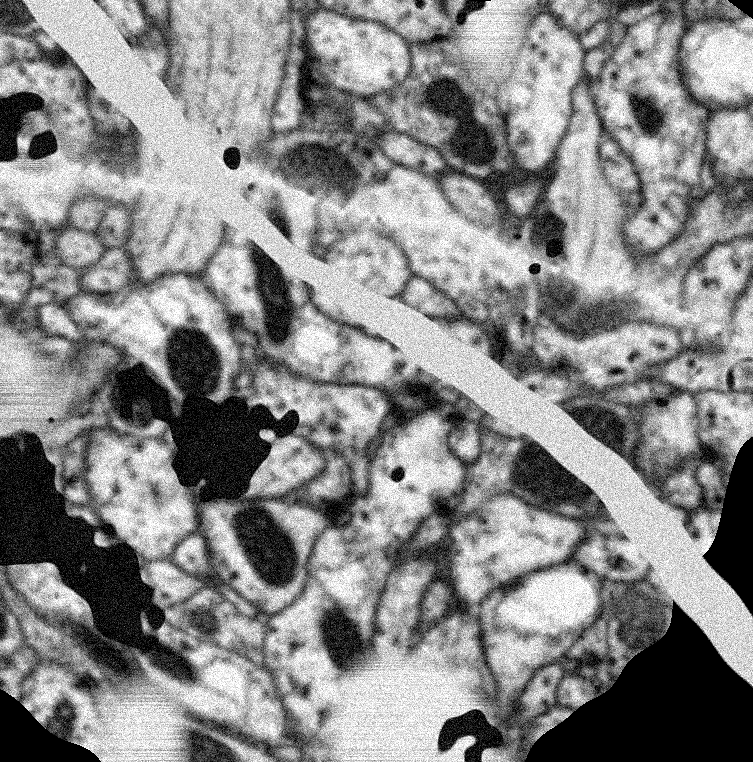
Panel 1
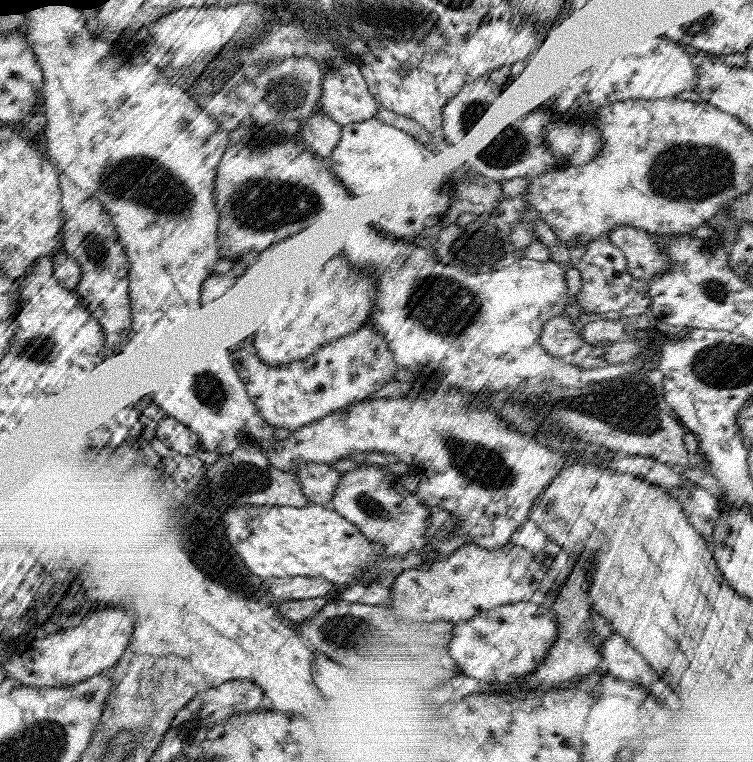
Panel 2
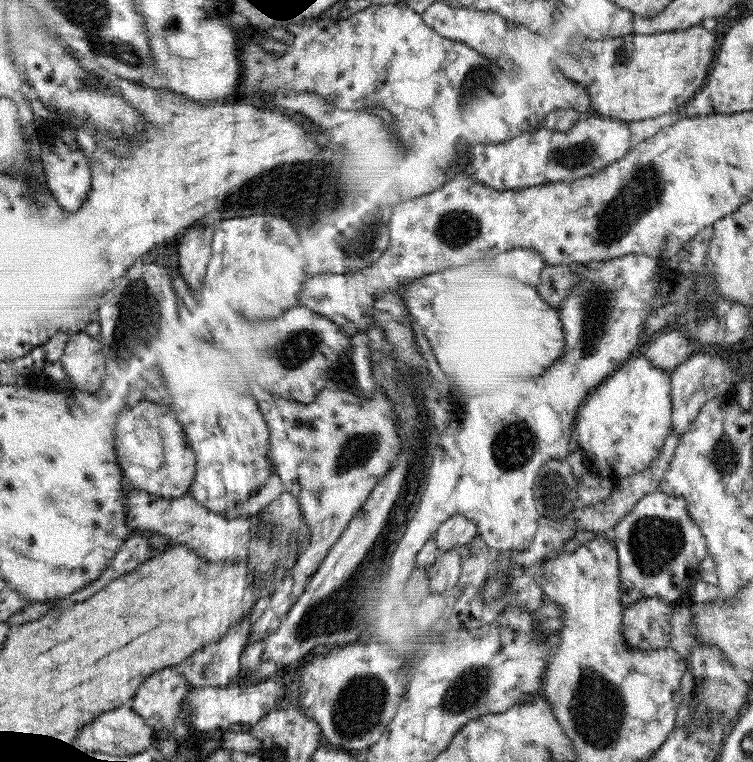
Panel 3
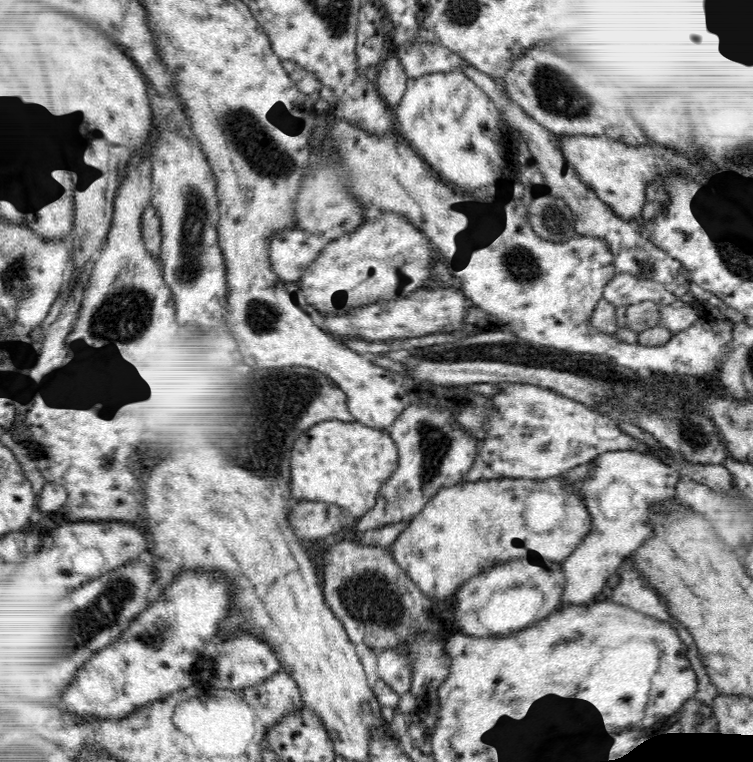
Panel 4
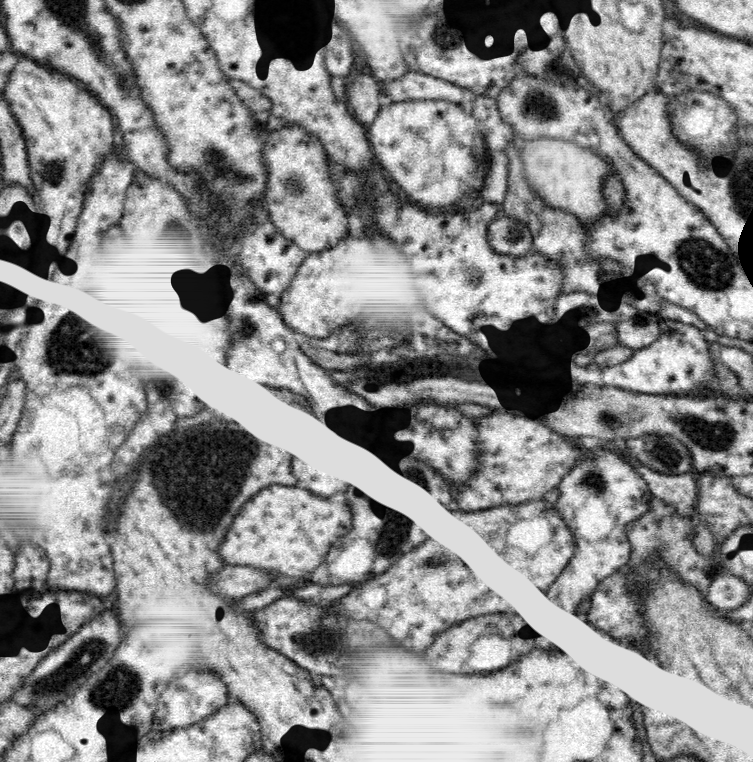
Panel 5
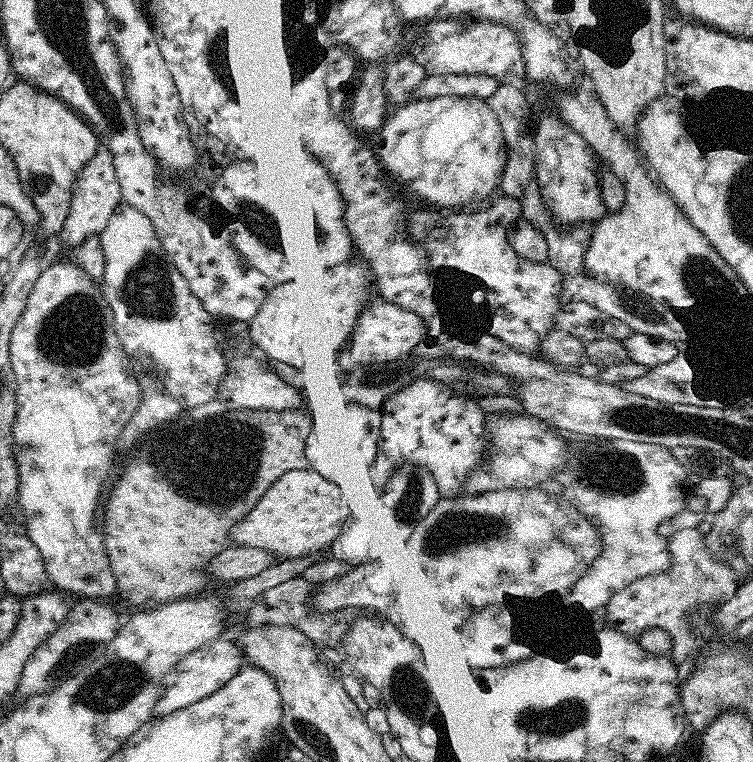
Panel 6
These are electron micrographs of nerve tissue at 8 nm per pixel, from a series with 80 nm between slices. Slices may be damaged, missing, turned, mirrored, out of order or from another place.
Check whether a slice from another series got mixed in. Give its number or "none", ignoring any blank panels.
none

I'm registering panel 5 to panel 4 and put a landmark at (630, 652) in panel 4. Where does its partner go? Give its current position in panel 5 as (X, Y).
(582, 711)

